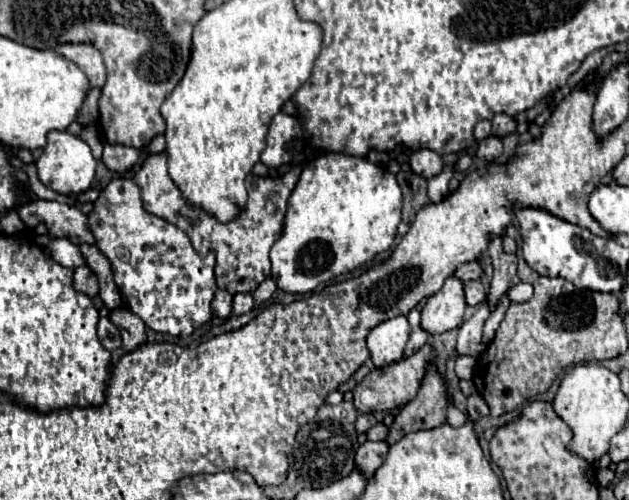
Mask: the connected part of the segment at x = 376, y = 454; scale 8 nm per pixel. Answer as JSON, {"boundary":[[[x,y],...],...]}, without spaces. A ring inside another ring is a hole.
{"boundary":[[[366,441],[364,445],[360,445],[360,449],[356,451],[356,465],[358,465],[358,469],[366,477],[372,477],[376,473],[376,469],[384,463],[388,447],[390,445],[386,441],[378,441],[378,443]]]}

